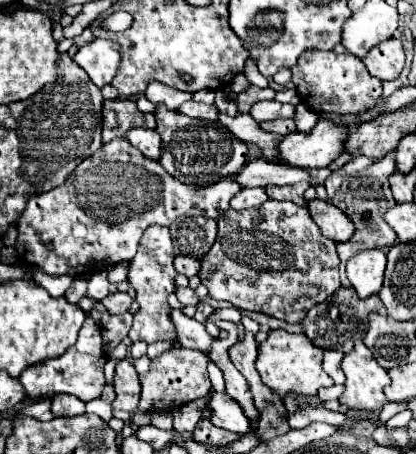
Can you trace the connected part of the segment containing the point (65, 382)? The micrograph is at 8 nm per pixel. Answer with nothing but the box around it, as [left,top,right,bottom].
[19,317,107,401]

